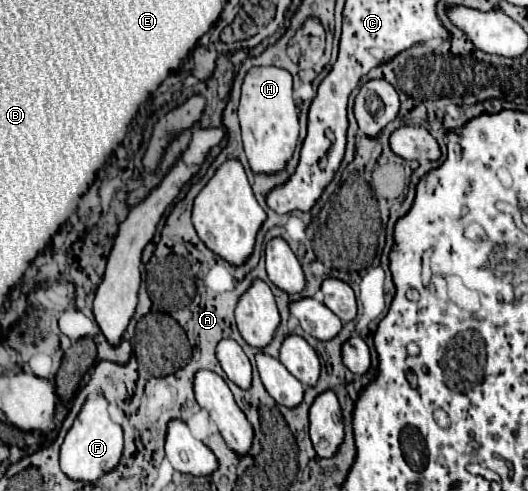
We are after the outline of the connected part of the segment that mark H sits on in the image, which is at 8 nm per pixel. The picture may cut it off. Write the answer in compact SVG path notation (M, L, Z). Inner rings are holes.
M274 66L252 68L242 84L242 98L238 106L242 126L242 142L248 164L254 174L276 174L286 168L298 142L298 114L292 98L290 72Z

